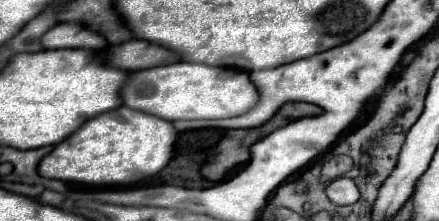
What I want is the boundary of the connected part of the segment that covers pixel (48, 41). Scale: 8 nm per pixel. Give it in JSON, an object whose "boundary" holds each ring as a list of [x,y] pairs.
{"boundary":[[[61,23],[51,27],[43,37],[41,45],[45,49],[93,49],[101,51],[107,47],[107,41],[99,35],[93,33],[91,29],[73,25],[73,23]]]}

